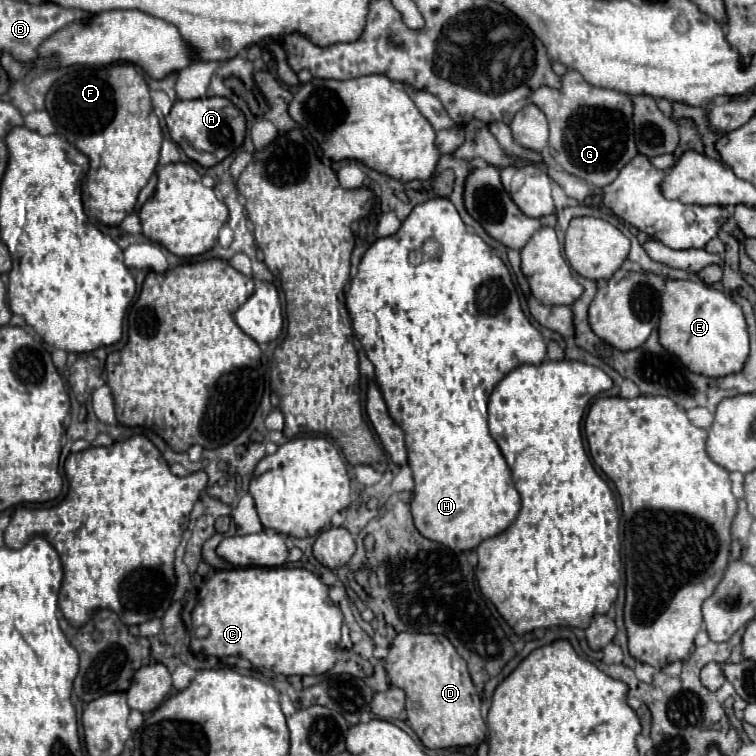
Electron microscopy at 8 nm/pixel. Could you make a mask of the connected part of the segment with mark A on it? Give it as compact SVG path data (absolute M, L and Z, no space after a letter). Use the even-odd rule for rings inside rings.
M200 97L192 101L176 101L166 115L170 137L182 147L188 159L210 169L238 151L246 139L246 117L226 97Z

